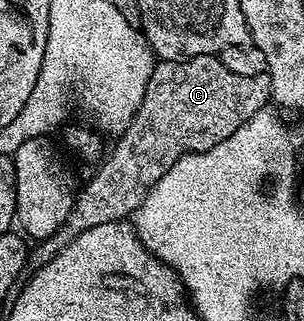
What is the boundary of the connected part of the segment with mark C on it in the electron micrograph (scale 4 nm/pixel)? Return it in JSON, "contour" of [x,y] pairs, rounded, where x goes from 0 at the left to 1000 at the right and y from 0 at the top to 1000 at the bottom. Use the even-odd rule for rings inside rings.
{"contour":[[[711,168],[605,181],[599,193],[520,190],[497,224],[497,249],[484,249],[484,287],[470,287],[470,312],[444,361],[431,386],[418,386],[418,399],[375,439],[385,445],[375,449],[359,495],[352,480],[342,502],[316,520],[319,545],[280,583],[253,592],[253,617],[240,626],[234,660],[220,685],[207,685],[201,707],[164,741],[125,751],[105,769],[92,826],[109,835],[151,829],[204,773],[227,766],[234,748],[247,748],[247,735],[273,735],[286,710],[421,682],[457,648],[457,636],[470,636],[477,601],[556,533],[595,467],[612,467],[618,455],[628,477],[664,480],[674,467],[707,461],[707,449],[747,436],[747,424],[760,424],[773,399],[799,399],[799,386],[813,386],[813,374],[826,374],[839,349],[888,327],[888,274],[891,249],[882,227],[845,237],[776,234],[737,209]]]}

